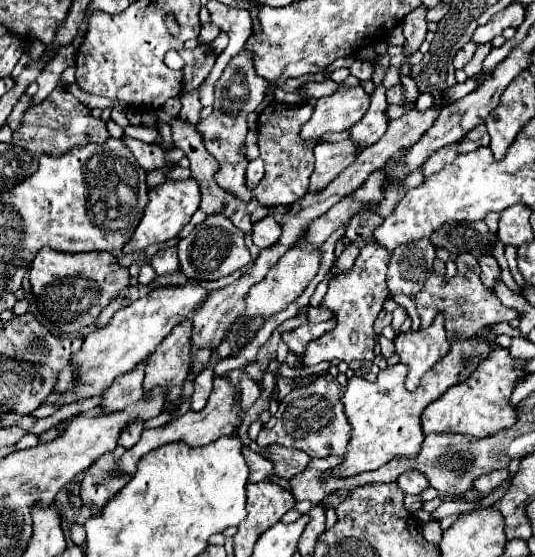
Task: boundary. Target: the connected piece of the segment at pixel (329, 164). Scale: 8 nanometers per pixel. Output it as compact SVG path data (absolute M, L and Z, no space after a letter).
M349 139L337 145L317 143L313 151L315 151L315 169L311 173L309 191L325 189L359 155L355 149L355 143L351 143Z

